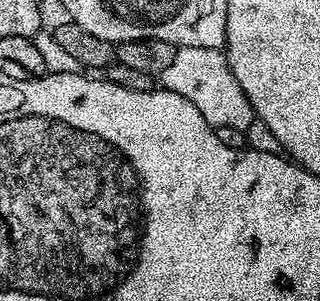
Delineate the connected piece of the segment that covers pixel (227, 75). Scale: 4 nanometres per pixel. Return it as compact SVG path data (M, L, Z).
M179 47L174 56L174 64L163 69L158 75L158 82L163 89L177 92L195 104L208 126L234 127L246 132L256 122L255 110L234 79L227 55L221 49Z

